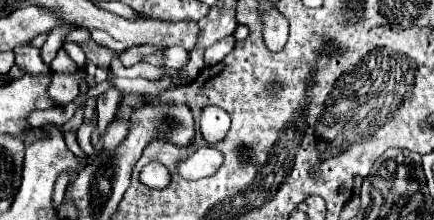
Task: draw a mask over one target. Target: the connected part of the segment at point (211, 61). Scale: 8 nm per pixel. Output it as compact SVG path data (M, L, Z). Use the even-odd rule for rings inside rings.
M233 35L221 39L218 43L205 51L205 64L211 66L222 61L229 53L231 53L233 47L235 47L235 38Z

